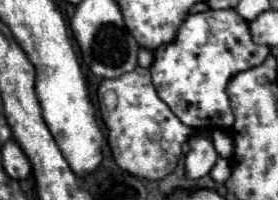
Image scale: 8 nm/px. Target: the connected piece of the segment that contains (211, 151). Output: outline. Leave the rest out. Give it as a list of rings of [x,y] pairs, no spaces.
[[[192,137],[190,139],[190,153],[186,155],[186,175],[190,179],[198,179],[210,173],[218,159],[218,153],[210,139],[206,137]]]

